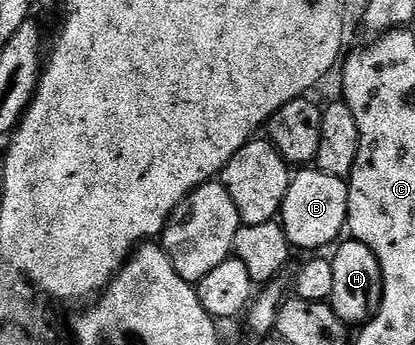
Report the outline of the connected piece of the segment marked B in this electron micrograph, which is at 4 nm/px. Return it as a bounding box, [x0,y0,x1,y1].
[278,166,348,254]

